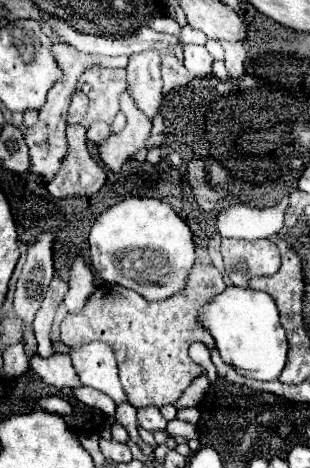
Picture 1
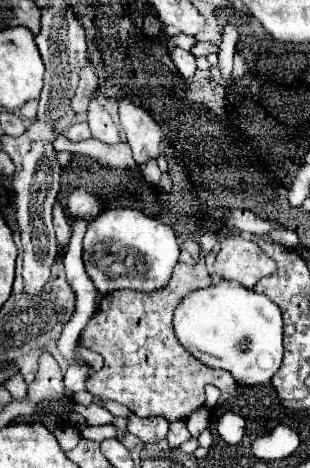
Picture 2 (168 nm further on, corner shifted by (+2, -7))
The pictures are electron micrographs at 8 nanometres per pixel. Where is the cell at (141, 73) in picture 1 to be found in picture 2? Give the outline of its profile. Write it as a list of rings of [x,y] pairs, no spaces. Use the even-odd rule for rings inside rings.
[[[120,101],[120,123],[126,131],[128,145],[138,165],[144,165],[152,159],[156,161],[162,155],[162,129],[142,107],[130,101]]]

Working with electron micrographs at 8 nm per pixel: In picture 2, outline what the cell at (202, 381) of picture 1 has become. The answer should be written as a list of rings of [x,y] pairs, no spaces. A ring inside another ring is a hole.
[[[172,421],[166,439],[168,439],[170,447],[180,447],[186,439],[190,439],[190,433],[188,433],[188,429],[186,429],[186,423],[182,423],[182,421]]]

